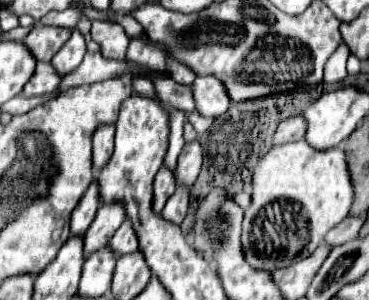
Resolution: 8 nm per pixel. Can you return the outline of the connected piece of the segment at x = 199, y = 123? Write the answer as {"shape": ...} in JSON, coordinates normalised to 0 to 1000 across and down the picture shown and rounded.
{"shape":[[[515,373],[515,380],[504,380],[504,393],[509,393],[509,407],[526,420],[526,433],[537,447],[553,447],[575,420],[575,407],[580,407],[580,393],[553,393],[537,373]]]}

